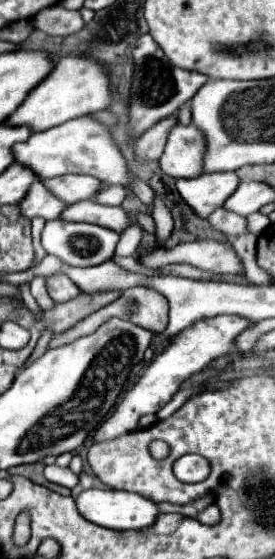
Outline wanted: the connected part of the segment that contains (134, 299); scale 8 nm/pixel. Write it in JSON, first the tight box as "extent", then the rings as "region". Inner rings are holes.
{"extent":[48,287,168,349],"region":[[[132,287],[132,289],[126,289],[116,301],[112,301],[110,305],[106,305],[104,309],[88,315],[86,319],[78,321],[74,327],[70,327],[70,329],[66,329],[66,331],[62,331],[62,333],[54,333],[52,339],[50,339],[50,343],[48,343],[48,349],[60,347],[60,345],[66,345],[66,343],[72,343],[72,341],[76,341],[78,337],[84,337],[84,335],[94,333],[94,329],[98,329],[98,327],[100,327],[104,321],[108,321],[110,317],[120,317],[120,319],[132,321],[134,325],[140,325],[140,327],[152,331],[154,335],[162,335],[164,329],[166,329],[166,325],[168,325],[168,301],[166,301],[164,295],[160,295],[160,293],[156,293],[156,291],[148,289],[148,287]]]}

